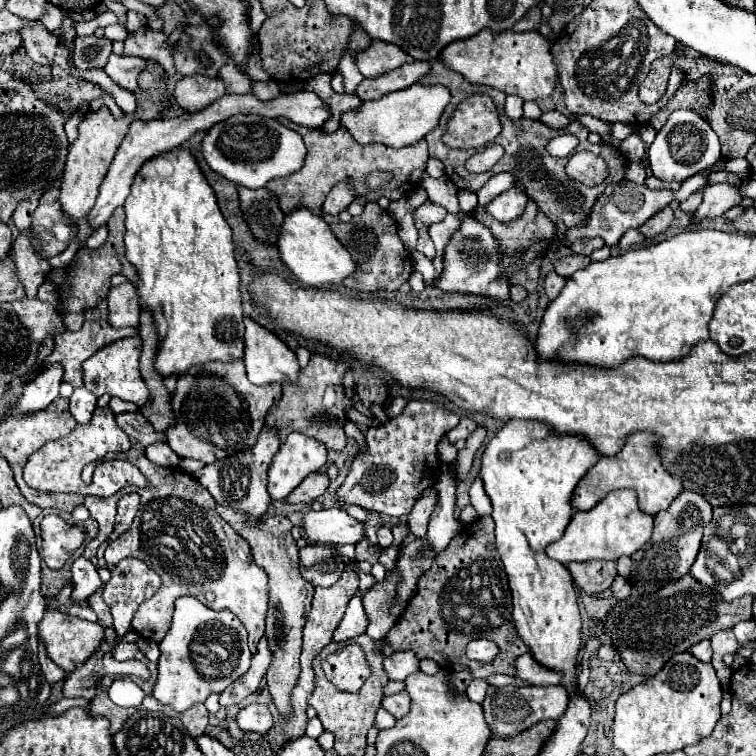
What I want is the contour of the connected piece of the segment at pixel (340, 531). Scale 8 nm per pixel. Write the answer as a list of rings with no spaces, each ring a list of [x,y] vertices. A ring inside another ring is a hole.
[[[338,507],[314,511],[310,509],[302,517],[302,531],[304,537],[314,543],[326,545],[344,545],[344,543],[358,543],[364,535],[364,523],[354,521]]]

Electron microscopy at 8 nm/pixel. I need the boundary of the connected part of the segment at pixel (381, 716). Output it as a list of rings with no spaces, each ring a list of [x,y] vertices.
[[[382,707],[378,709],[378,715],[376,715],[376,721],[374,721],[374,727],[378,729],[378,731],[382,731],[382,729],[386,729],[388,725],[394,725],[394,717],[392,715],[388,715],[388,711],[384,711]]]

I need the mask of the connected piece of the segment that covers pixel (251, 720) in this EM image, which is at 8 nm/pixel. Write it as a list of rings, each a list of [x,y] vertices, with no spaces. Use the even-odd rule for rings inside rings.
[[[254,703],[248,707],[242,707],[236,715],[238,727],[242,731],[256,731],[256,733],[266,733],[272,727],[272,713],[266,705]]]

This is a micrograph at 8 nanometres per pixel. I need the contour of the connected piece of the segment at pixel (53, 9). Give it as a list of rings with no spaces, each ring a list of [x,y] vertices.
[[[50,5],[48,13],[46,13],[40,21],[42,21],[44,27],[52,33],[52,31],[56,31],[56,29],[60,27],[62,19],[64,19],[64,9],[60,9],[60,7],[56,7],[56,5]]]

